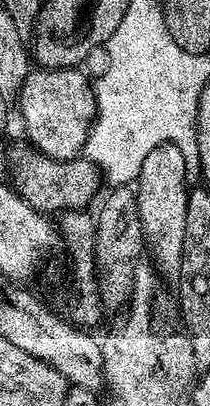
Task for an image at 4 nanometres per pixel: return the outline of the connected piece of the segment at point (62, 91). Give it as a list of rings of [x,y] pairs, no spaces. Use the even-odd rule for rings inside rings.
[[[78,67],[48,71],[31,70],[30,76],[18,90],[16,104],[22,114],[22,127],[28,143],[42,155],[54,159],[77,159],[86,146],[86,137],[94,123],[96,101],[92,79]]]

